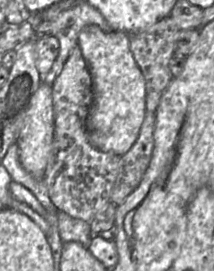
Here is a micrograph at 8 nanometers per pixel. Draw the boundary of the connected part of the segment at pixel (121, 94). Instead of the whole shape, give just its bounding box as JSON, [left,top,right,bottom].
[78,24,146,156]

